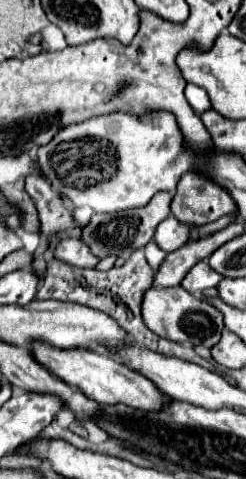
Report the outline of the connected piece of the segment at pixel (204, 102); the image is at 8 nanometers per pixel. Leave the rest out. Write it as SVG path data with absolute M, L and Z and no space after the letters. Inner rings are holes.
M192 83L186 87L186 99L188 99L188 103L192 105L192 109L194 109L198 115L202 115L204 111L212 109L206 91L200 89L200 87L196 87L196 85L192 85Z

